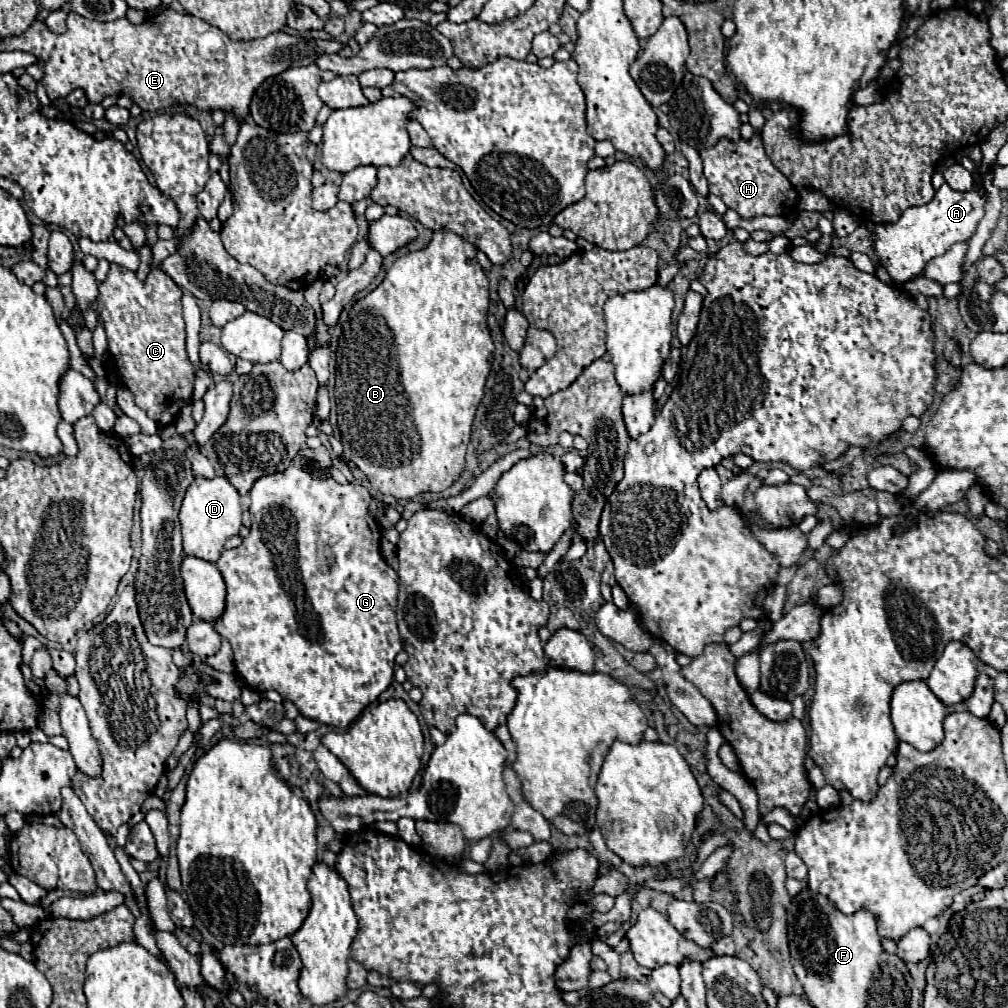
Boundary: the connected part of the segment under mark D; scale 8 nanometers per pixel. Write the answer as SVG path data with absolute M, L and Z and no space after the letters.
M195 478L189 486L179 512L183 530L183 554L195 556L207 562L217 562L227 538L239 534L241 528L241 502L239 492L225 478Z

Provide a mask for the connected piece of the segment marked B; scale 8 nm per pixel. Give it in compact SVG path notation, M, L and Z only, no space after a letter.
M437 230L427 248L409 252L409 254L397 258L395 264L387 270L385 280L363 300L357 300L349 312L349 322L347 322L349 330L343 332L343 336L339 338L339 348L337 348L337 380L335 380L337 422L339 422L341 442L349 454L349 458L367 476L367 480L371 482L371 488L381 494L409 500L423 492L441 492L441 490L449 488L461 476L461 472L465 468L465 450L467 450L469 436L471 436L473 416L483 398L485 380L487 380L487 374L491 370L491 360L493 360L493 340L491 340L491 334L487 328L489 280L487 280L481 264L477 262L475 250L477 248L471 242L457 236L455 232Z

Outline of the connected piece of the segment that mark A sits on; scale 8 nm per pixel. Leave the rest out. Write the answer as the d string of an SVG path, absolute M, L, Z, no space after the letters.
M943 184L929 204L907 208L895 224L873 224L867 222L867 230L873 236L873 250L889 276L903 284L923 274L925 264L937 256L943 256L955 242L965 242L973 236L979 220L985 214L985 200L977 188L969 192L955 192L949 184Z

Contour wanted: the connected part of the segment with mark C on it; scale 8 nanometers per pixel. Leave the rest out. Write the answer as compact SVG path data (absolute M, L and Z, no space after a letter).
M111 264L109 272L107 272L107 278L105 278L103 282L97 282L97 288L99 288L99 296L97 296L97 300L93 302L93 310L97 312L97 316L99 316L101 322L103 322L103 328L105 328L105 334L107 334L107 352L113 354L113 356L109 356L109 366L107 366L109 374L115 374L115 376L121 380L121 386L125 384L125 388L131 390L131 394L133 394L133 398L135 398L135 404L137 404L141 410L145 410L147 416L157 422L157 426L167 426L167 424L171 424L171 422L175 420L175 416L181 412L181 408L189 404L191 394L193 394L193 364L191 364L191 360L189 360L187 354L185 354L185 322L183 322L183 312L181 312L181 288L179 288L161 268L155 268L153 272L149 272L149 276L147 276L145 280L139 280L135 272L119 266L119 264Z

